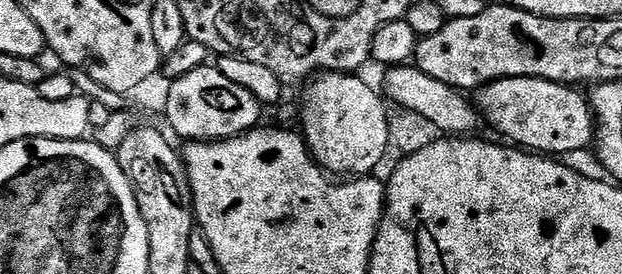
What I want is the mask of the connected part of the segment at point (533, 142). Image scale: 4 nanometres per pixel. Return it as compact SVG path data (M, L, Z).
M509 77L483 85L473 94L472 101L479 118L486 121L511 146L543 155L562 155L558 153L578 153L595 144L596 122L594 110L590 108L587 94L577 93L577 88L563 85L561 81L549 81L539 77Z

